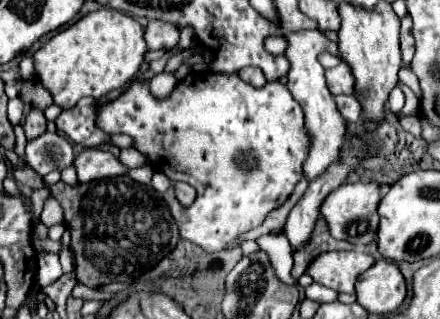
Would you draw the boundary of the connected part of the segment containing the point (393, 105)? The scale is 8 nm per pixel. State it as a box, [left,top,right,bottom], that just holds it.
[388,85,406,113]

